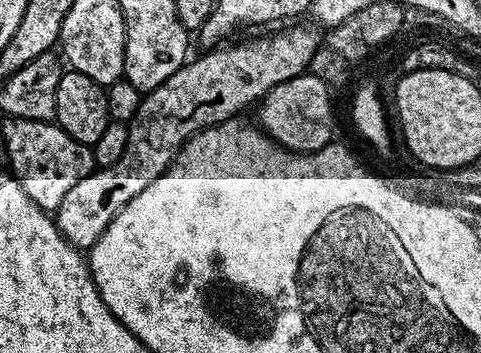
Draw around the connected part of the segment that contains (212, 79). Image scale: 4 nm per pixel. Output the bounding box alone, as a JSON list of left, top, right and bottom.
[56,24,320,252]

